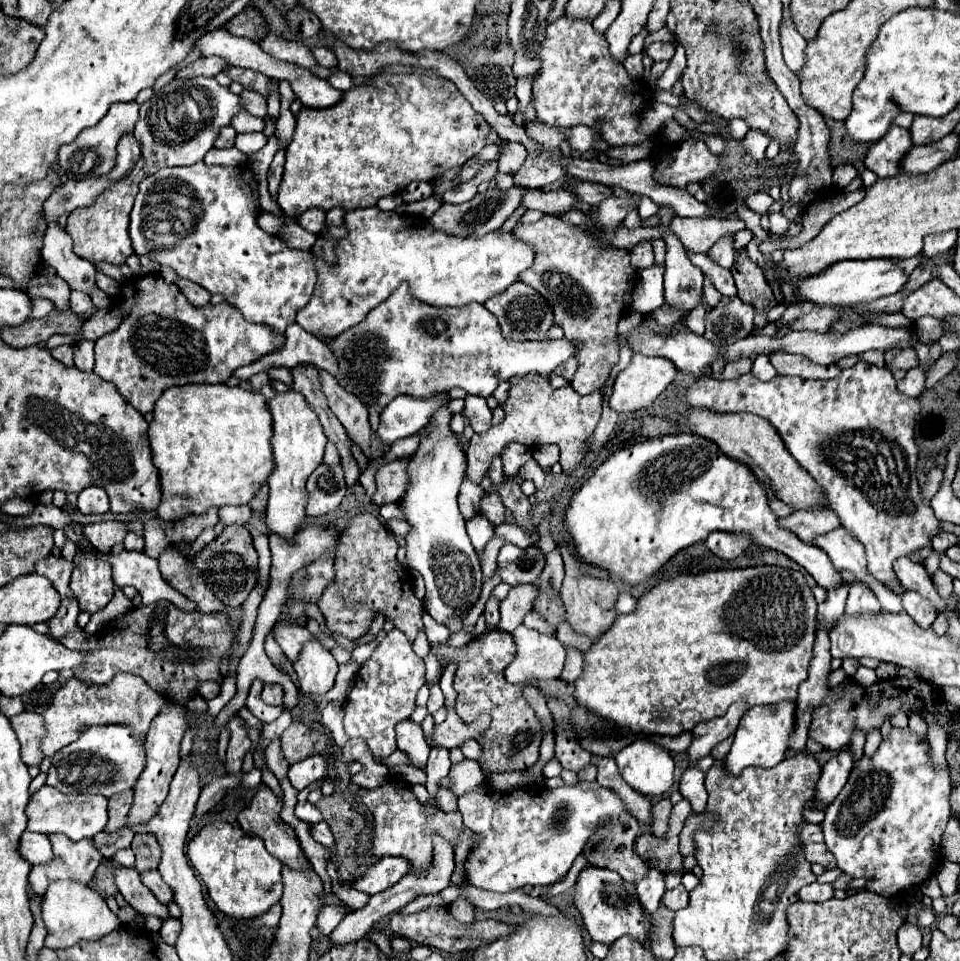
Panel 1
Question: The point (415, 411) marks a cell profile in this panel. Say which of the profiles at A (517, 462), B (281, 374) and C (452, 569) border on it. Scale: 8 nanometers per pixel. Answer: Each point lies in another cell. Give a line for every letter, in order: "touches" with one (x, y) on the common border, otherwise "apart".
A: apart
B: apart
C: touches (432, 415)

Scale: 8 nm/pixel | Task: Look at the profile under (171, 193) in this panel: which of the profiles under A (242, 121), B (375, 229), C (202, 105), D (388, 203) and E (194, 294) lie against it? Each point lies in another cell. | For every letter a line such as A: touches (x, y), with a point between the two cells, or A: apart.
A: apart
B: touches (312, 291)
C: touches (175, 166)
D: apart
E: touches (196, 284)

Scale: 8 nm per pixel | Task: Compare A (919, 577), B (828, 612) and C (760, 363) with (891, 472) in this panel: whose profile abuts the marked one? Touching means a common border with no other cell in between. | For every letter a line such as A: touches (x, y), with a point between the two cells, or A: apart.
A: touches (895, 572)
B: apart
C: touches (761, 380)

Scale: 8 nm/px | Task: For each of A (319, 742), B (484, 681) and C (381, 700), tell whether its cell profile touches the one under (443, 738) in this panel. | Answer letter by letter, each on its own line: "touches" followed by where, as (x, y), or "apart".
A: apart
B: touches (474, 720)
C: apart

